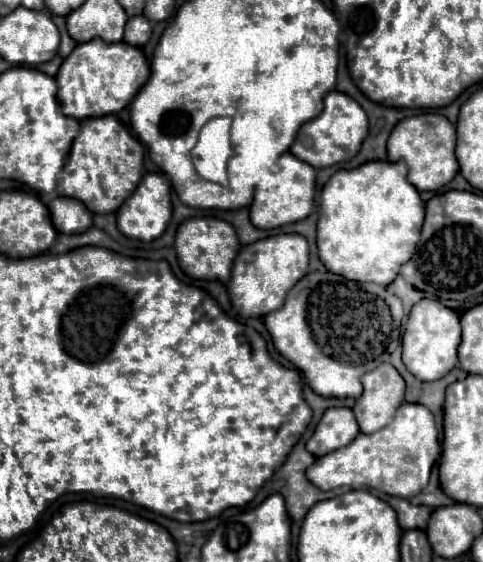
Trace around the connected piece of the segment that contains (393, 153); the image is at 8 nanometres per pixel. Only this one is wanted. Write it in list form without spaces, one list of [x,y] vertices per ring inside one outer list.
[[[419,114],[401,120],[387,140],[387,160],[403,160],[409,168],[409,182],[419,190],[439,190],[459,172],[455,158],[455,126],[441,114]]]

